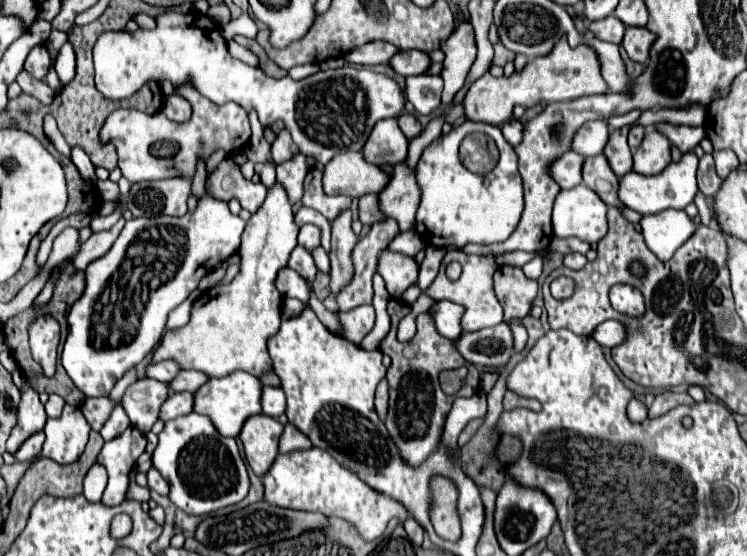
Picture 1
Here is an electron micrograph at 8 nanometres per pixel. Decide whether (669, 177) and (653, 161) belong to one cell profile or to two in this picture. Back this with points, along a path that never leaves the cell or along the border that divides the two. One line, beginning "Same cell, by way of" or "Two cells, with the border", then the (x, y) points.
Two cells, with the border (633, 171), (645, 174), (646, 176), (653, 176), (660, 174), (673, 161)

